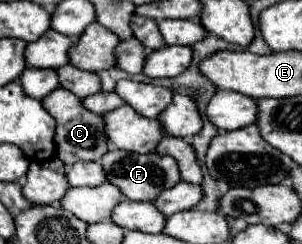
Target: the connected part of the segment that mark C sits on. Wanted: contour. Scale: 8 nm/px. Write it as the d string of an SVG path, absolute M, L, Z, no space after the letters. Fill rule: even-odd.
M57 88L49 96L43 98L43 106L57 122L55 142L57 142L57 158L61 162L65 162L67 166L71 166L75 162L83 162L83 160L85 162L99 162L101 156L109 150L109 146L107 146L109 138L105 136L103 116L99 116L95 112L89 112L83 106L81 98L73 96L73 92L69 92L65 88Z

